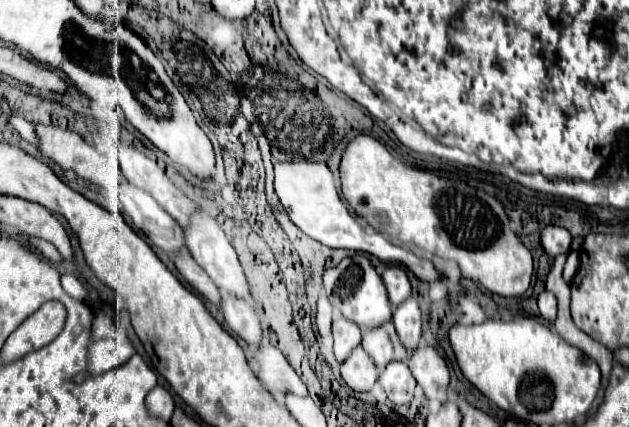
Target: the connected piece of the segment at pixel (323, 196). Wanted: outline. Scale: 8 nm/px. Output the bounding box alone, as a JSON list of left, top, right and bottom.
[274,161,440,281]

